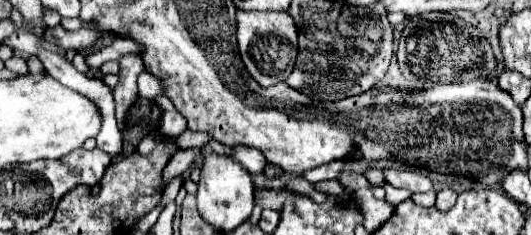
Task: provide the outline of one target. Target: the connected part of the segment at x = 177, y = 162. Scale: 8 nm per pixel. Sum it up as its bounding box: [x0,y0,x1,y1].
[163,149,199,187]

